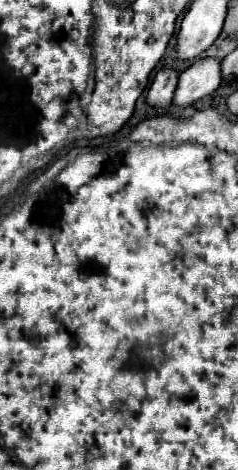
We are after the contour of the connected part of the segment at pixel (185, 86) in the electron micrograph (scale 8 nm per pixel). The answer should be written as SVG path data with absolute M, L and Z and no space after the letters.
M206 58L206 60L194 62L190 68L186 68L180 74L172 104L186 108L186 106L202 100L204 96L212 94L220 86L220 82L222 82L220 60Z

